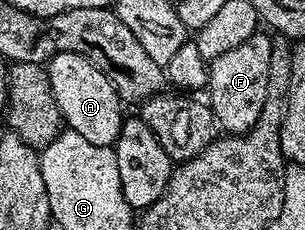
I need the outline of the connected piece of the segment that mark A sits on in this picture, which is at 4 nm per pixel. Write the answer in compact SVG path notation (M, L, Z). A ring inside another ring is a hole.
M63 52L52 57L46 67L63 123L71 131L82 134L86 142L94 142L94 146L115 145L126 113L120 109L122 101L110 78L82 54L73 52Z

